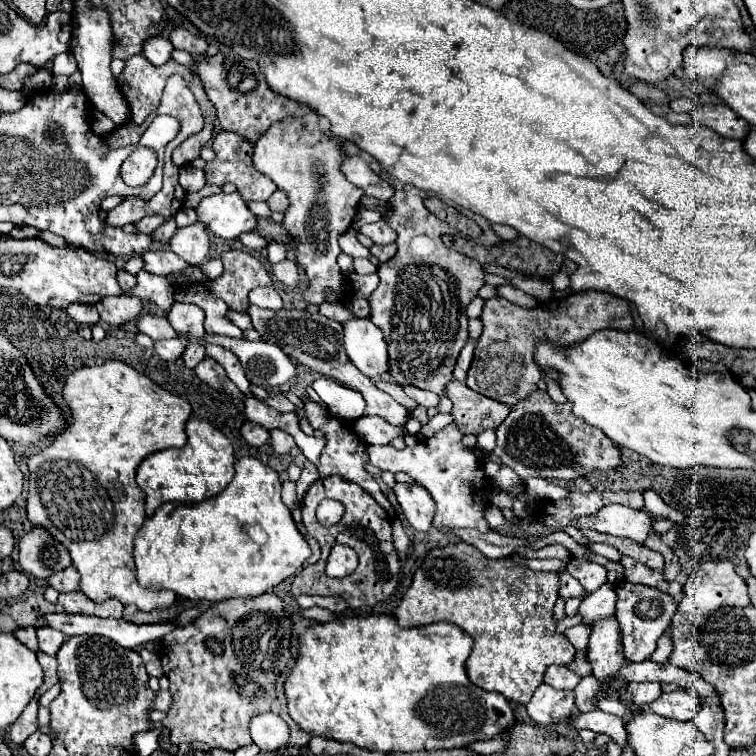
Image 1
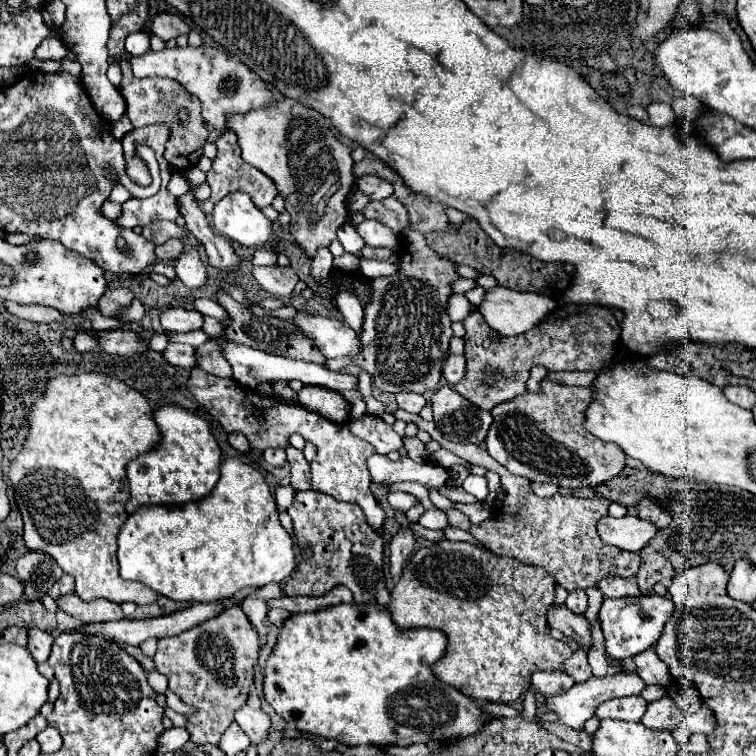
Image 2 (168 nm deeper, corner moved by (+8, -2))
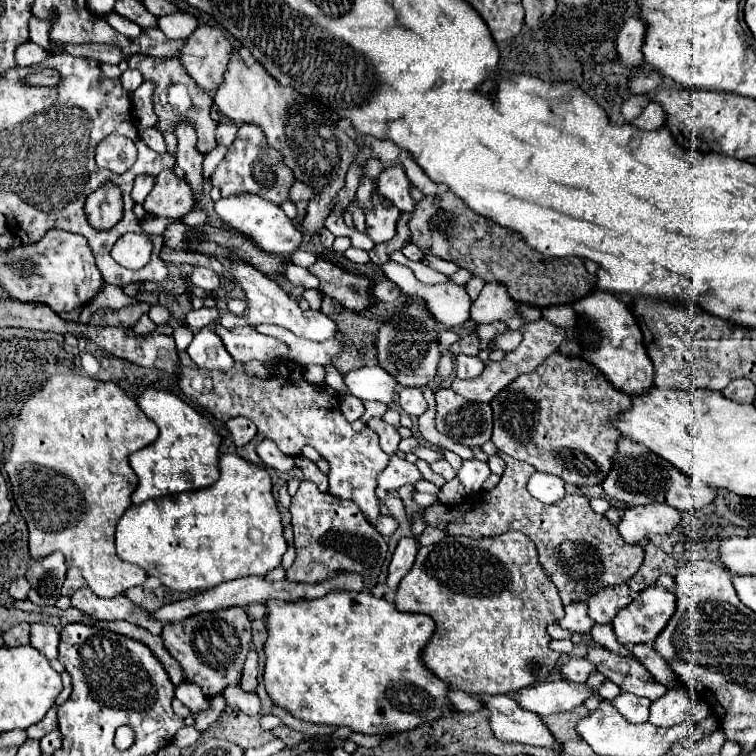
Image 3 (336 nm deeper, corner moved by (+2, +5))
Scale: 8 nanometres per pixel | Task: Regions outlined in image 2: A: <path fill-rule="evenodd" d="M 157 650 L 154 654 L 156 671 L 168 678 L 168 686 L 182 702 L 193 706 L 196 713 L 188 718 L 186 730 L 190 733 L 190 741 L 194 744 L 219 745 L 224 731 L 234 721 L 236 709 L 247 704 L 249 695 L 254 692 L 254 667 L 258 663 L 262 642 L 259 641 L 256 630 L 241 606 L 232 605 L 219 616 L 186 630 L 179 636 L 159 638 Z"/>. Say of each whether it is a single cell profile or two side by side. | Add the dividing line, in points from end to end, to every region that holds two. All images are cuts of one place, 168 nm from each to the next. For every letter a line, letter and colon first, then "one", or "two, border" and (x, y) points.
A: one

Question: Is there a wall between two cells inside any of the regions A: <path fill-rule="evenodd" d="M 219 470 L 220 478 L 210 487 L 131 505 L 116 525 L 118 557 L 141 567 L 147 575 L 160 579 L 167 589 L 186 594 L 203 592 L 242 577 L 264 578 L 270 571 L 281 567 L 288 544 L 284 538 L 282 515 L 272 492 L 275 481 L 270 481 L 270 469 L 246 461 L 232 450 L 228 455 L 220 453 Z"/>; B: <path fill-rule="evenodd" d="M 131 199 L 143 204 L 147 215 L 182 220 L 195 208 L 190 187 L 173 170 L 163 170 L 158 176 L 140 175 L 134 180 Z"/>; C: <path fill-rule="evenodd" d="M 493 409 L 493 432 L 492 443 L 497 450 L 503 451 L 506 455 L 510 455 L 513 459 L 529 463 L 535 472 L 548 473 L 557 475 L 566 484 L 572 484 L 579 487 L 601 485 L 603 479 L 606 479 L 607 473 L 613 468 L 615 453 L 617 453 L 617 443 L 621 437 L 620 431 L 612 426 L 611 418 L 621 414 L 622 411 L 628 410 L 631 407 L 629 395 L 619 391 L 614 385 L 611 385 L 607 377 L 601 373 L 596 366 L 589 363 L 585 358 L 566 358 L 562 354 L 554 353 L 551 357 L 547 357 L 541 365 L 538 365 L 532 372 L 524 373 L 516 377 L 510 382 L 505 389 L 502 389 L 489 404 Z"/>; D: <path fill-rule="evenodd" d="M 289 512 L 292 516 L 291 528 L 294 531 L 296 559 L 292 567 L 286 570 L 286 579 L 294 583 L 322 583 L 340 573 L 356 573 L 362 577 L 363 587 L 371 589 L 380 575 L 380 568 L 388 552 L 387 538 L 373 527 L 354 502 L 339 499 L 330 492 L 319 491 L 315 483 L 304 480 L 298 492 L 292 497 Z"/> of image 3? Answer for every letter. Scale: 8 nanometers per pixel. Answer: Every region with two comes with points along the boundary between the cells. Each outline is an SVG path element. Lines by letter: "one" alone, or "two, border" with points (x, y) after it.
A: one
B: two, border (155, 176), (153, 186), (145, 196), (143, 204)
C: one
D: one

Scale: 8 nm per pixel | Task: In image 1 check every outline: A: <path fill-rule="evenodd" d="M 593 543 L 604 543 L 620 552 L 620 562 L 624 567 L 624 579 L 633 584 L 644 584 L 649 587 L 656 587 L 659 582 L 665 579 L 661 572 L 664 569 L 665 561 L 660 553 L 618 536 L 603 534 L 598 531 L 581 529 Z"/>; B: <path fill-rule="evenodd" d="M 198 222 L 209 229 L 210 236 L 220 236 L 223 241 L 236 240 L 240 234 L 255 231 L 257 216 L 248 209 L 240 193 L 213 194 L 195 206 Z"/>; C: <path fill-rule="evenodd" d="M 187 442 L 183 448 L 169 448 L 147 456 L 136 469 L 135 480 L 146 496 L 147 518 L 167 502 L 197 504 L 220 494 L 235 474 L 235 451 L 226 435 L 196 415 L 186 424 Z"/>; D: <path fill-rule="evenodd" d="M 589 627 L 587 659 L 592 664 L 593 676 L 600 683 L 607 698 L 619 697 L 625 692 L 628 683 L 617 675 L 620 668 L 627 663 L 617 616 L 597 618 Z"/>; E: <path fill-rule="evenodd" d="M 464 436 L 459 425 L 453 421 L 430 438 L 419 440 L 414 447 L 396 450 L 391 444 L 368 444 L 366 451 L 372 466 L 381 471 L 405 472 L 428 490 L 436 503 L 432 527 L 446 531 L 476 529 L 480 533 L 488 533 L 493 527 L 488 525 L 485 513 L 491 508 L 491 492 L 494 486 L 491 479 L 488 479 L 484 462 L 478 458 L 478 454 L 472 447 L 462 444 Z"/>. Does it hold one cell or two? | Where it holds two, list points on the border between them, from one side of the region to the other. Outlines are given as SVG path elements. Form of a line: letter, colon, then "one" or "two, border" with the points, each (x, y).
A: two, border (622, 555), (634, 557), (660, 571)
B: one
C: one
D: one
E: one

